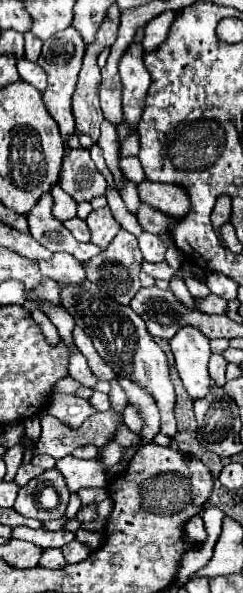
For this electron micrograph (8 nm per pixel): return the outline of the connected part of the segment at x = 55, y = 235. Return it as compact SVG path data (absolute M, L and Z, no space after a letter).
M44 193L44 197L40 197L40 201L30 209L28 225L30 225L30 235L50 251L72 253L78 261L88 261L94 255L102 253L98 245L76 241L72 233L68 233L68 229L62 225L62 221L56 221L56 217L52 217L50 193Z

